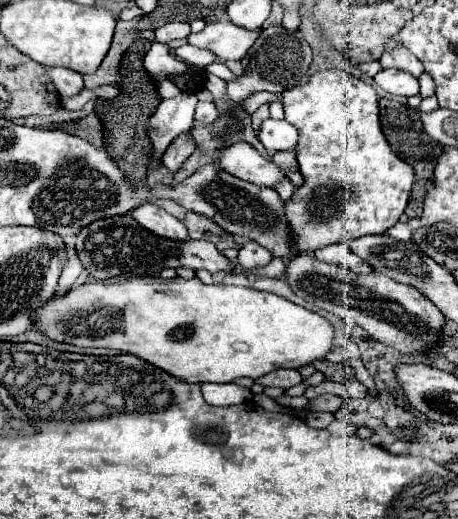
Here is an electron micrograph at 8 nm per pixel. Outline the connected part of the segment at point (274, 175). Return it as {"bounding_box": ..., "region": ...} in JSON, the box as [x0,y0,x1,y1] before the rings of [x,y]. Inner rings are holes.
{"bounding_box":[215,143,285,189],"region":[[[235,143],[223,149],[215,161],[223,171],[229,171],[231,175],[245,179],[249,183],[255,183],[259,187],[275,189],[285,179],[285,173],[271,159],[271,155],[263,157],[249,143]]]}

